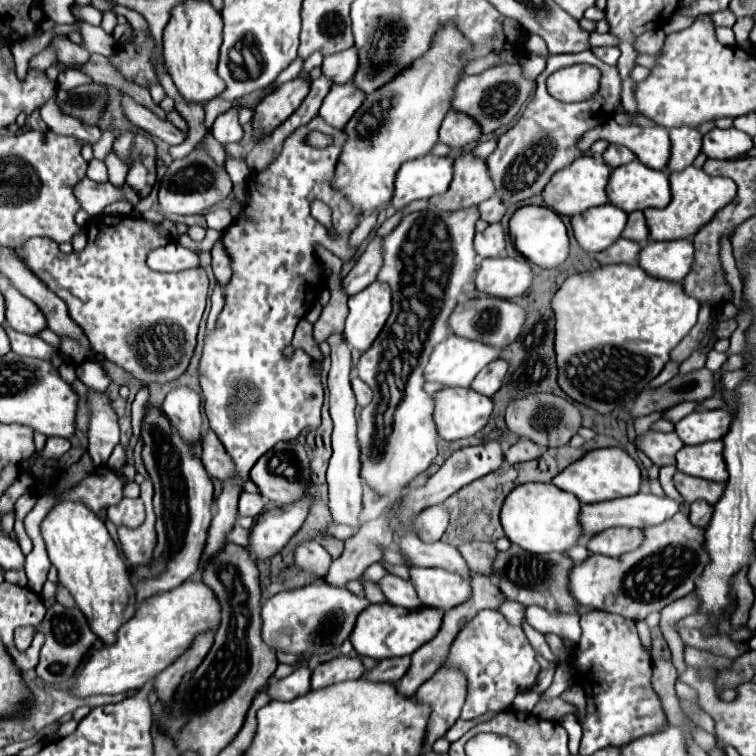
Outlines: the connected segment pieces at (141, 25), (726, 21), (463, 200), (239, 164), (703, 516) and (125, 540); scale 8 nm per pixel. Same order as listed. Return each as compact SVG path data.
M114 4L113 10L117 15L123 15L126 17L132 28L135 30L144 30L144 32L150 33L149 26L142 15L138 12L128 9L124 6Z
M722 10L722 12L718 12L718 14L712 14L712 18L710 18L712 22L714 22L714 26L718 28L718 26L732 26L734 22L736 22L736 18L734 18L734 14L730 12L730 10Z
M462 154L454 160L452 186L442 196L430 198L428 202L438 210L460 210L478 206L492 196L492 180L488 178L484 160L476 160L470 154Z
M226 156L226 172L230 174L230 180L234 184L244 184L250 176L250 170L248 170L244 160L232 160L228 156Z
M694 502L690 504L690 514L688 514L692 526L696 528L706 528L710 518L712 518L712 506L708 502Z
M144 480L140 484L140 498L146 506L146 520L138 528L118 528L118 540L122 544L122 552L126 556L126 562L130 566L140 566L142 562L148 562L152 558L152 546L156 544L156 530L154 530L154 510L152 510L152 484L150 480Z

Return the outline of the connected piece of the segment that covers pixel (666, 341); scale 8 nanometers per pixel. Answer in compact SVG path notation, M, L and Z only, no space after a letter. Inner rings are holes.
M610 264L600 266L594 272L582 272L566 278L552 298L552 308L556 310L556 362L558 362L558 382L562 390L602 414L626 404L644 390L652 378L656 378L670 352L678 342L694 328L698 322L700 302L684 292L680 282L668 282L646 274L640 266ZM628 346L636 346L636 354L630 354Z

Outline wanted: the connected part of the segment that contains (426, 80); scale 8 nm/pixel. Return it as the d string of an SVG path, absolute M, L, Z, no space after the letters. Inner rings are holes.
M456 26L440 28L428 50L430 54L424 54L420 62L388 82L384 90L366 96L364 104L346 124L346 142L336 162L332 186L348 198L358 218L386 208L394 196L394 178L400 164L410 158L426 156L436 144L438 128L452 102L454 84L464 68L456 62L464 46L468 46L468 42L464 42Z

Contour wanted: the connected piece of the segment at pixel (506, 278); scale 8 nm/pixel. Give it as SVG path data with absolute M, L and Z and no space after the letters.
M484 258L476 272L476 288L496 298L522 296L532 286L534 274L526 258Z

